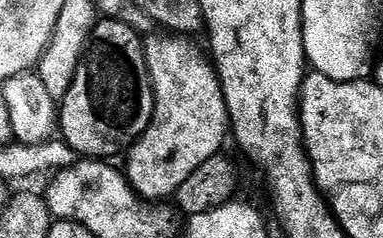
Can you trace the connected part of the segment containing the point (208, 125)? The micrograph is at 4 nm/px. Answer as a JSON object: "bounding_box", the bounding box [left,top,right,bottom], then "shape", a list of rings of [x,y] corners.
{"bounding_box":[127,32,231,200],"shape":[[[157,32],[152,36],[146,37],[145,42],[145,62],[149,65],[149,78],[153,81],[153,90],[157,93],[157,107],[153,110],[153,123],[149,126],[149,131],[145,134],[145,142],[137,142],[133,146],[133,151],[129,154],[129,170],[127,169],[127,177],[129,185],[146,200],[169,200],[176,195],[180,186],[187,181],[188,177],[200,165],[203,165],[207,160],[211,160],[216,154],[222,153],[223,145],[225,142],[225,134],[230,133],[231,123],[229,120],[229,109],[225,103],[225,93],[221,90],[221,78],[217,75],[216,65],[211,61],[210,55],[204,49],[200,50],[196,46],[194,39],[189,36],[182,36],[172,32]]]}

